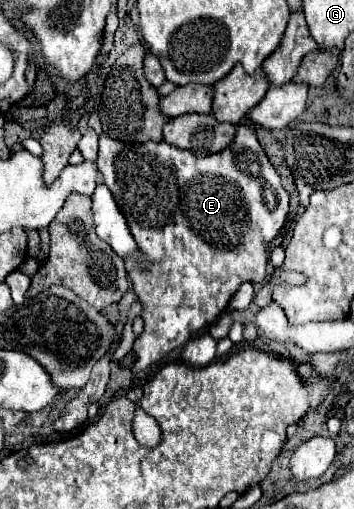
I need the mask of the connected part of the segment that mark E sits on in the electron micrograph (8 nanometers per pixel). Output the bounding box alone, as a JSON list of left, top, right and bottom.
[96,121,288,371]

